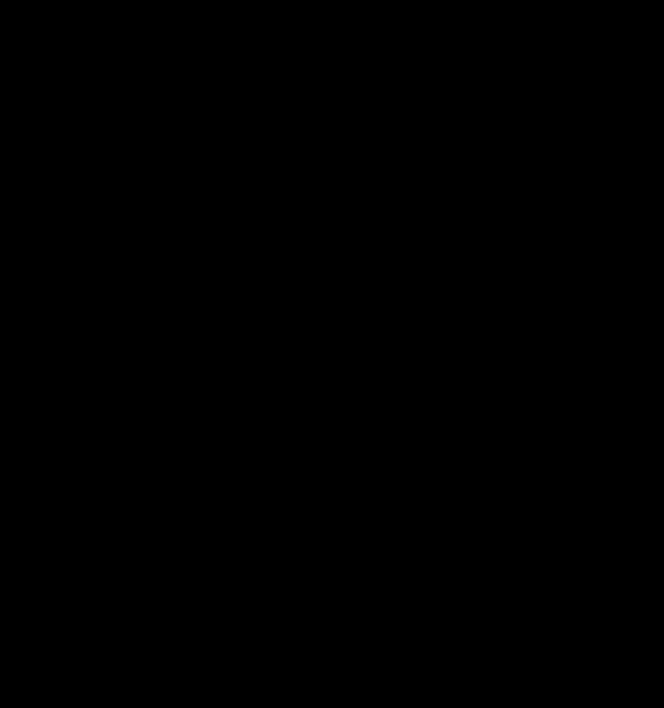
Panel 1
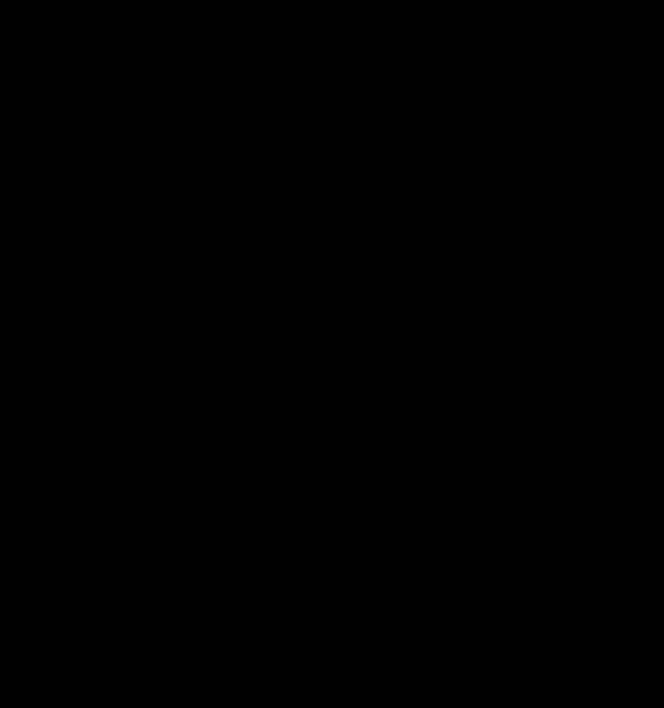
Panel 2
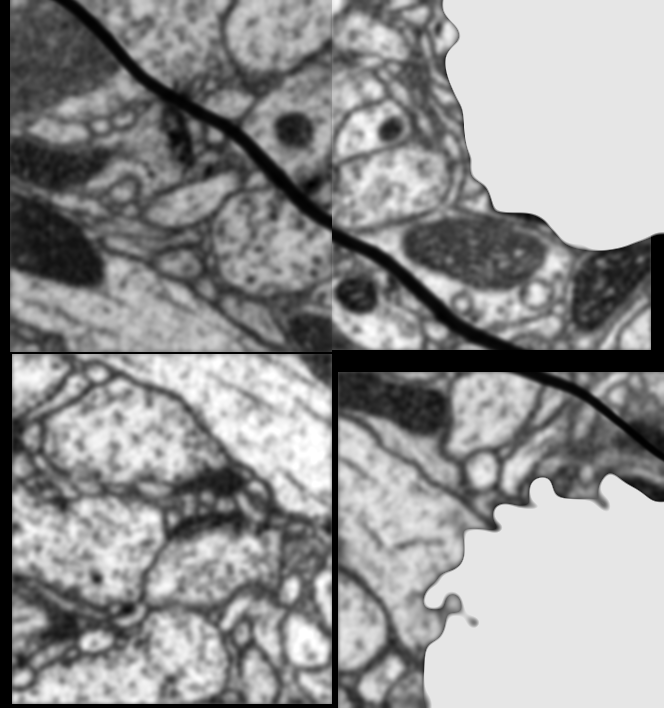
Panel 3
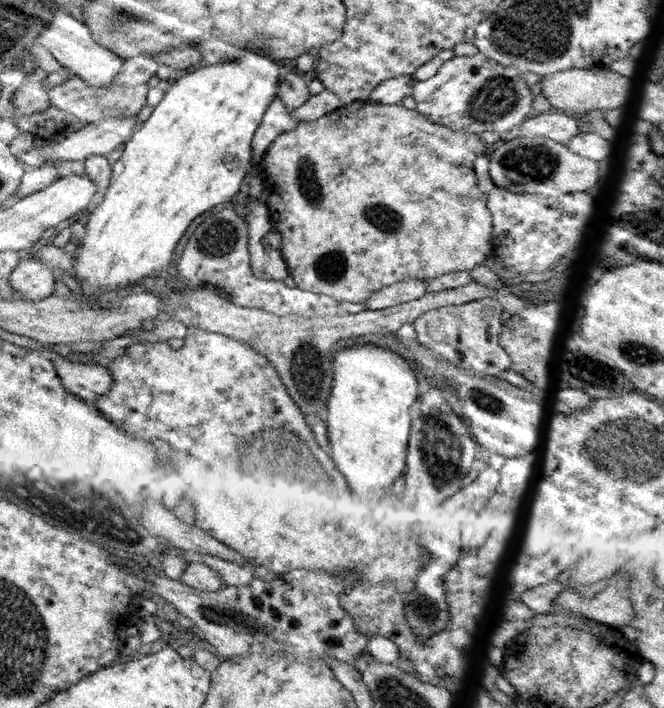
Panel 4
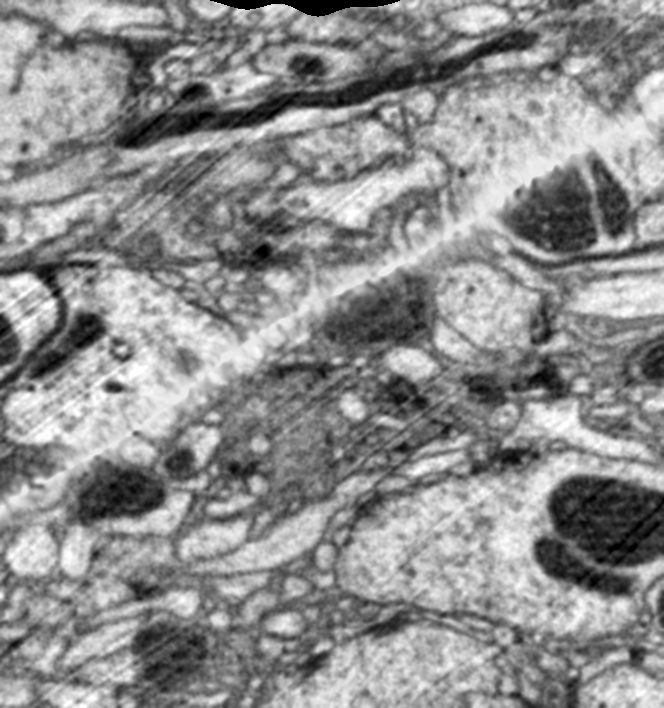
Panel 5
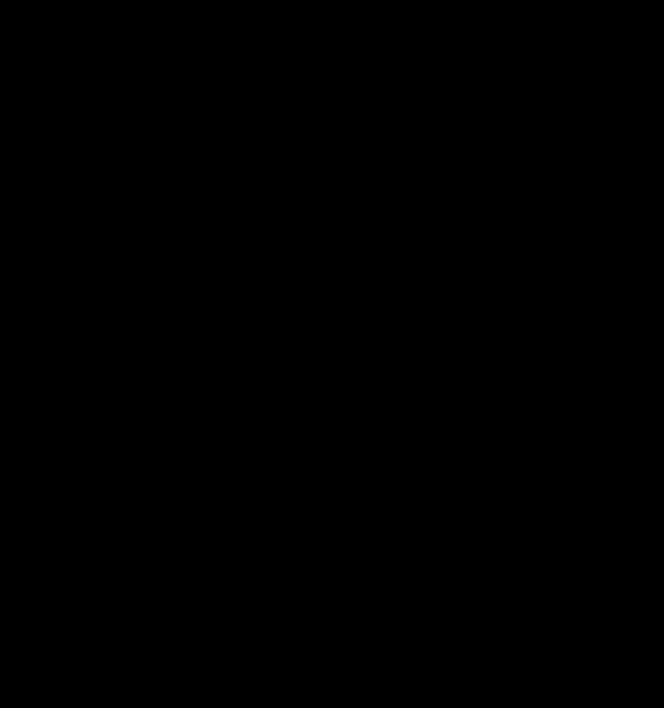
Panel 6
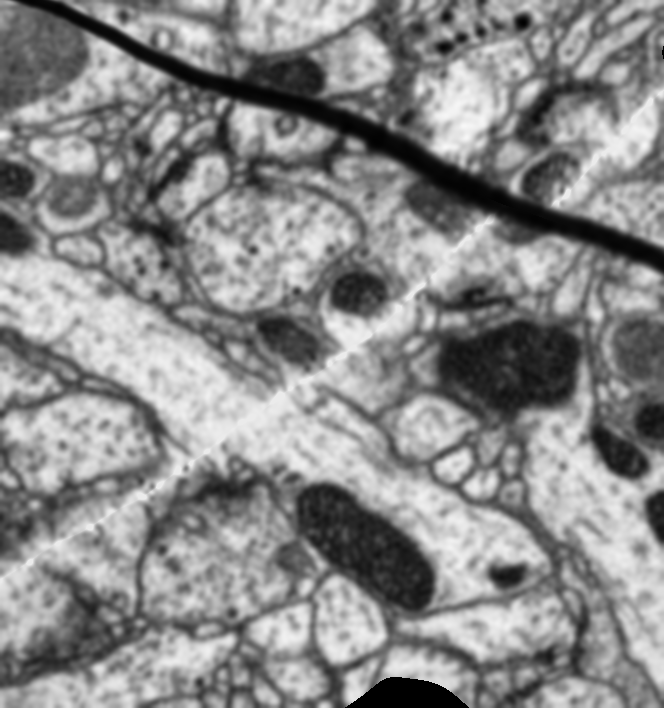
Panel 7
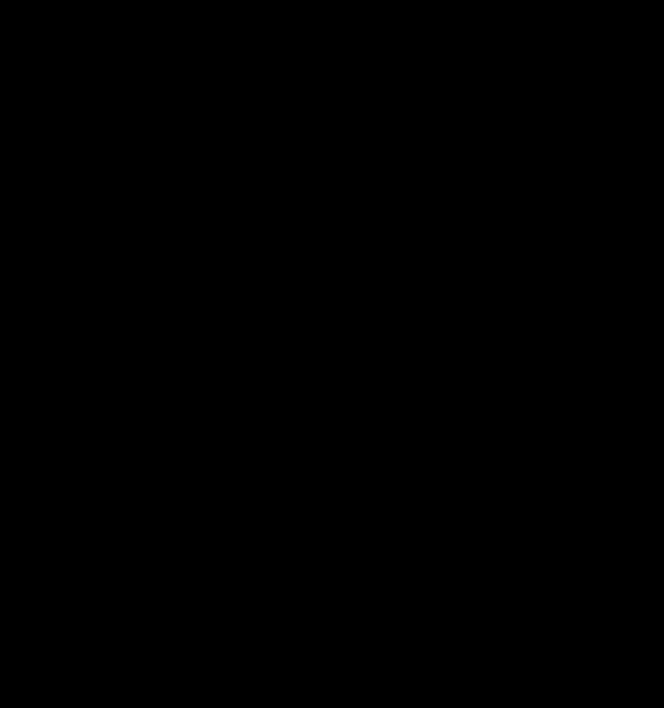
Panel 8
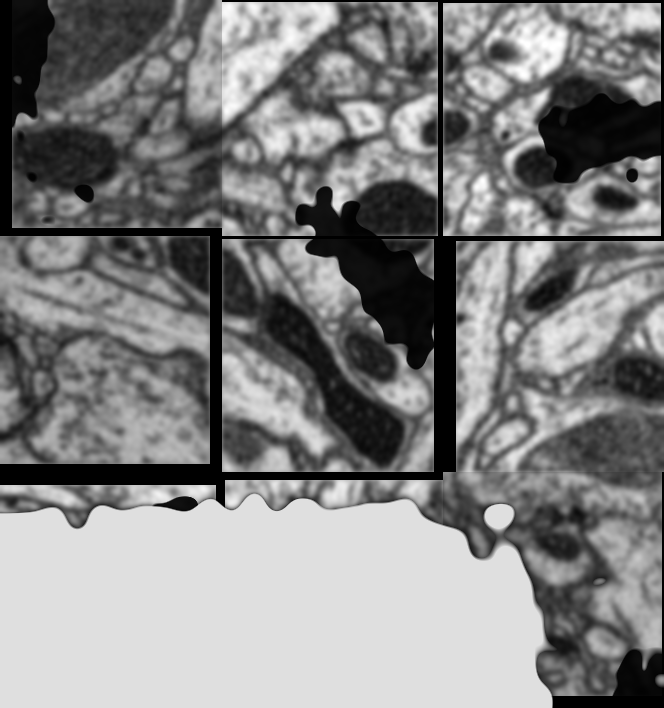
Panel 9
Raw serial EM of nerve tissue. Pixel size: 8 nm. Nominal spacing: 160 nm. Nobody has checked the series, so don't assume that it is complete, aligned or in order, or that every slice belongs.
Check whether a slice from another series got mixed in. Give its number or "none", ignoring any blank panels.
5

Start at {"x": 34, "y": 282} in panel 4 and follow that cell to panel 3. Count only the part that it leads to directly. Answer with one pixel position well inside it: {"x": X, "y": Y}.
{"x": 183, "y": 206}

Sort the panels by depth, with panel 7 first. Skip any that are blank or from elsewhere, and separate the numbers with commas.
7, 3, 9, 4

